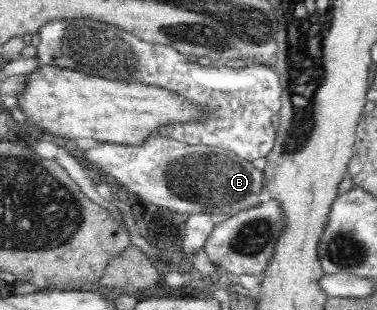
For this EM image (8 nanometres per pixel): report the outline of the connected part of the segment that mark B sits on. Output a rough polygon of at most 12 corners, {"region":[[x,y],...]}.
{"region":[[167,136],[101,142],[85,159],[175,213],[261,205],[263,173]]}

